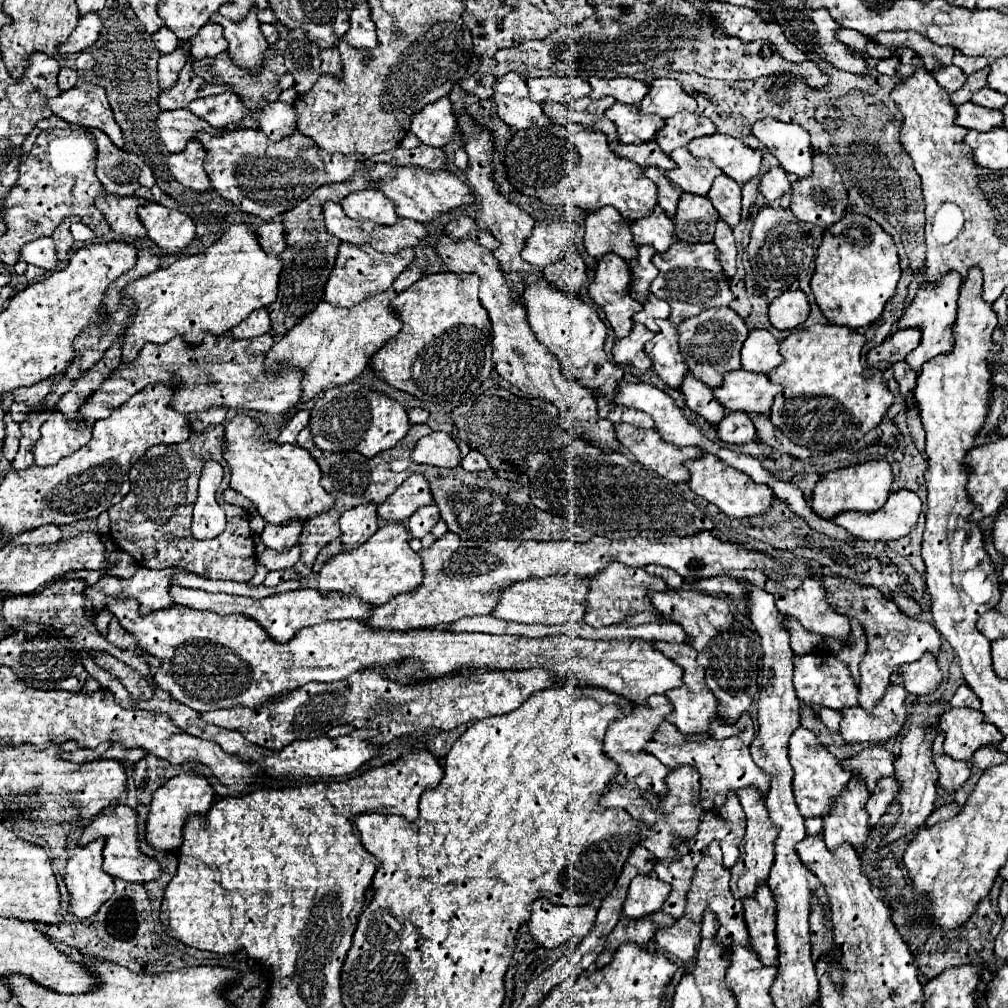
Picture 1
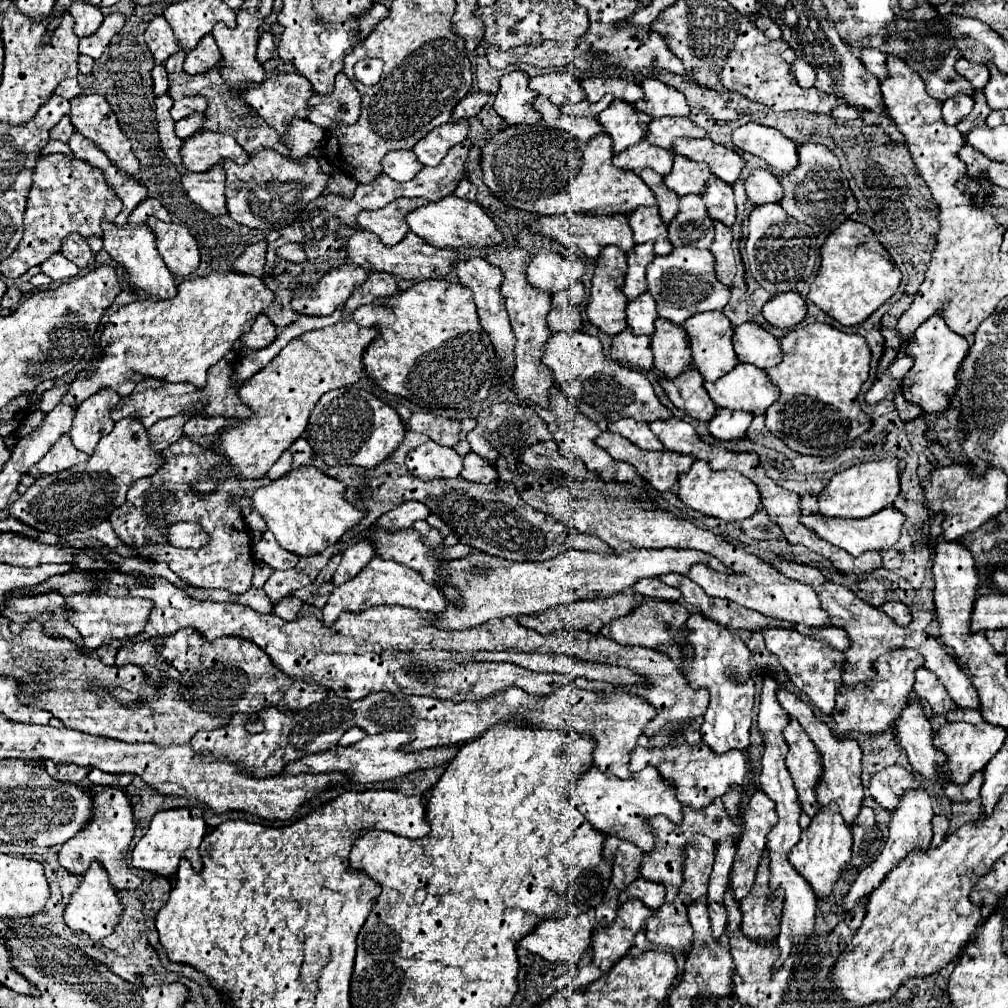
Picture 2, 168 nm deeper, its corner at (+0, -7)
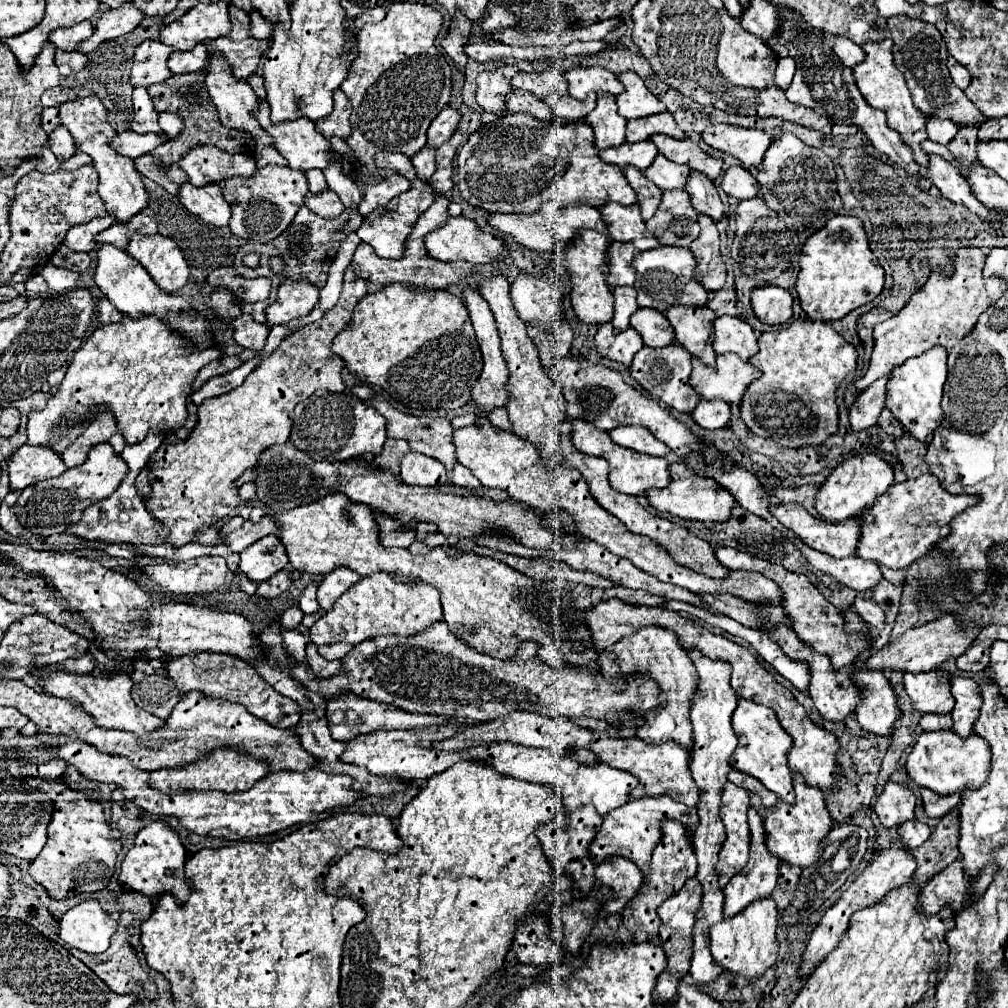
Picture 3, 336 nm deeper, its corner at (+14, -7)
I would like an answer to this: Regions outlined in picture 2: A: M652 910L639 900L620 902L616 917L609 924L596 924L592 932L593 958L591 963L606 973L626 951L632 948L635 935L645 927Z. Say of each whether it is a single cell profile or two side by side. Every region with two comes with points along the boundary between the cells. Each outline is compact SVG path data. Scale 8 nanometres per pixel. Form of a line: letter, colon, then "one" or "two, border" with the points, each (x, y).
A: one

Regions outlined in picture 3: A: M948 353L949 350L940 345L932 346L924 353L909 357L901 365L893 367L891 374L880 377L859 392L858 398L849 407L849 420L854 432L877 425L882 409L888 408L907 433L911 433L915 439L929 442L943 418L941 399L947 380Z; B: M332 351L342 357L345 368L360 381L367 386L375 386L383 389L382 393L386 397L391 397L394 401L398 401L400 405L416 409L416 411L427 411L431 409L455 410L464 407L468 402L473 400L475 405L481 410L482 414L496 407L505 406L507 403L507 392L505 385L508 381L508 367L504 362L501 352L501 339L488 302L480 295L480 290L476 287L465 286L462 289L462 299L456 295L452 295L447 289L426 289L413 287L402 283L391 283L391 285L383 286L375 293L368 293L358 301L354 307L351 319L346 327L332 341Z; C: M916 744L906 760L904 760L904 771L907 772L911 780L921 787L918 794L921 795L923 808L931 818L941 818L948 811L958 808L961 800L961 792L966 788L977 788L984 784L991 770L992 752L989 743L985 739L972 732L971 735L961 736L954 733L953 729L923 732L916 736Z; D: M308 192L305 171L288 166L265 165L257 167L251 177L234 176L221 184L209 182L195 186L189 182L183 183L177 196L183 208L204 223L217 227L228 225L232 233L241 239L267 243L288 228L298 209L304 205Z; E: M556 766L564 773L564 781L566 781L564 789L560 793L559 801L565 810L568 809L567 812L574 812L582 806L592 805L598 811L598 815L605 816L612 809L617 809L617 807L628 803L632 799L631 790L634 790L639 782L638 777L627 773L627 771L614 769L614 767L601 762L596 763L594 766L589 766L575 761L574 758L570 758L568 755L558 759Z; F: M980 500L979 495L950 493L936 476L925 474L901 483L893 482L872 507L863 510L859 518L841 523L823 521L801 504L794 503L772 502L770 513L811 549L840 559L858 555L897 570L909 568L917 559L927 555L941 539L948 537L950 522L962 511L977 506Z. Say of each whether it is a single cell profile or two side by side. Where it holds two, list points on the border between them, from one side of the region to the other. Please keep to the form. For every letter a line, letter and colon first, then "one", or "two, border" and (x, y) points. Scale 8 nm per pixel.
A: two, border (891, 374), (885, 385), (885, 407)
B: two, border (463, 299), (482, 359), (482, 368), (471, 388), (471, 399)
C: two, border (921, 788), (931, 788), (940, 794), (960, 792)
D: two, border (221, 184), (220, 189), (223, 200), (230, 209), (228, 224)
E: one
F: two, border (859, 518), (860, 534), (855, 549), (856, 554)

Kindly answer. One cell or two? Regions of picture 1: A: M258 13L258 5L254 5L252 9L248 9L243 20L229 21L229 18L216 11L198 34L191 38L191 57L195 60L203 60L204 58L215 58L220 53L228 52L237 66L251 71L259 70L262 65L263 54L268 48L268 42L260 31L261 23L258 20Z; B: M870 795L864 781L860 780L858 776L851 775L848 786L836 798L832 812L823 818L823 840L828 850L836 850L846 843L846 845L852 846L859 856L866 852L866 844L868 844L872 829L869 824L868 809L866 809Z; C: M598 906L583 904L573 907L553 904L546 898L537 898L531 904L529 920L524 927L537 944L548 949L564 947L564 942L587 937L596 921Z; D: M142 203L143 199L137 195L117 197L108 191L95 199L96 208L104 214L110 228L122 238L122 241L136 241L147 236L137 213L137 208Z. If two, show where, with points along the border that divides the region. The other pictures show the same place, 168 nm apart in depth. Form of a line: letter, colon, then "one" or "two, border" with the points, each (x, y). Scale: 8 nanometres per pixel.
A: two, border (209, 21), (218, 23), (222, 27), (223, 35), (228, 45), (227, 51)
B: one
C: one
D: one

